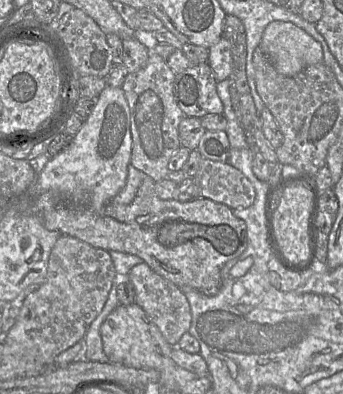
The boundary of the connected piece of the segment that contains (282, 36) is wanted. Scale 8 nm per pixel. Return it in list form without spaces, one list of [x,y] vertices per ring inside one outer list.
[[[291,22],[269,23],[262,34],[259,48],[275,70],[287,77],[323,62],[321,45]]]

